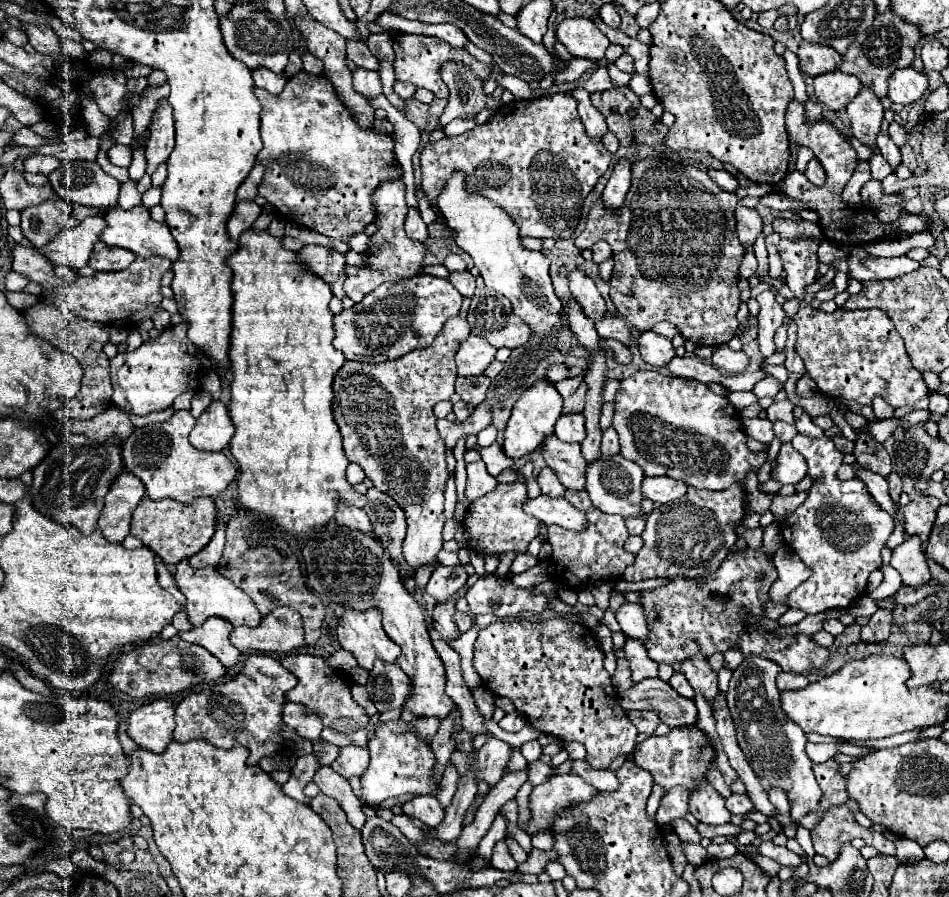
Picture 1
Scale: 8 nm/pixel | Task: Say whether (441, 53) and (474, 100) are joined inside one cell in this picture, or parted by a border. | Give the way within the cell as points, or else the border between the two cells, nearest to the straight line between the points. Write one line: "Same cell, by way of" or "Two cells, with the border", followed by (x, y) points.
Two cells, with the border (448, 100), (450, 98), (450, 90), (441, 76), (441, 68), (444, 66), (444, 63), (454, 62), (468, 67), (468, 70), (472, 71), (483, 84)

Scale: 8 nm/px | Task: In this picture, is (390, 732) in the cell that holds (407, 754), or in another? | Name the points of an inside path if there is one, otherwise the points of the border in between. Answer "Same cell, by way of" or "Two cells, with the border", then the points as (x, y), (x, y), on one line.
Same cell, by way of (394, 746)

